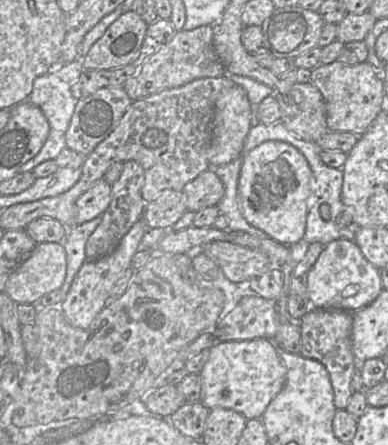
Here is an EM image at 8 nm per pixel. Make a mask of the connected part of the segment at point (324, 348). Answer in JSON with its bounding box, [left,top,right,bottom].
[300,308,359,409]

